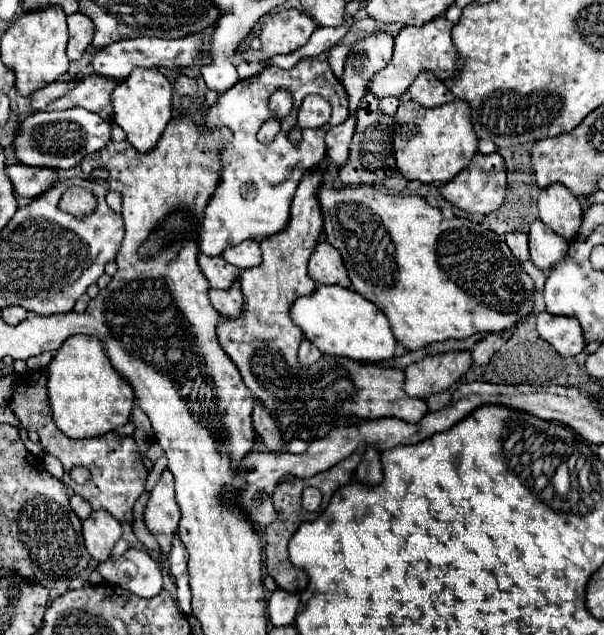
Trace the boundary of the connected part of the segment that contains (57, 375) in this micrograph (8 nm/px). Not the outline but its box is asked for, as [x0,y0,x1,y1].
[48,336,134,438]

